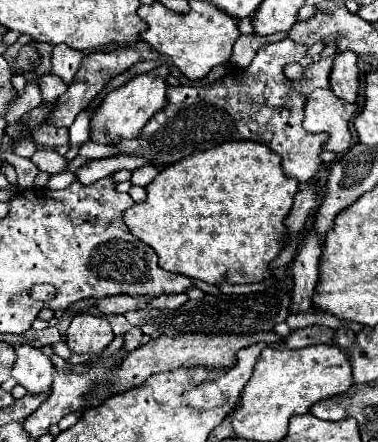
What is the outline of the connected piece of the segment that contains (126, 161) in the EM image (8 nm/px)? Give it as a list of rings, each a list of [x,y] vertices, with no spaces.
[[[120,154],[120,156],[112,156],[112,158],[100,158],[100,160],[92,160],[88,164],[84,164],[82,168],[76,170],[76,176],[82,184],[94,184],[96,180],[100,178],[106,178],[108,174],[112,174],[114,170],[136,170],[140,166],[146,166],[146,164],[152,164],[148,158],[138,158],[138,156],[126,156],[126,154]]]

